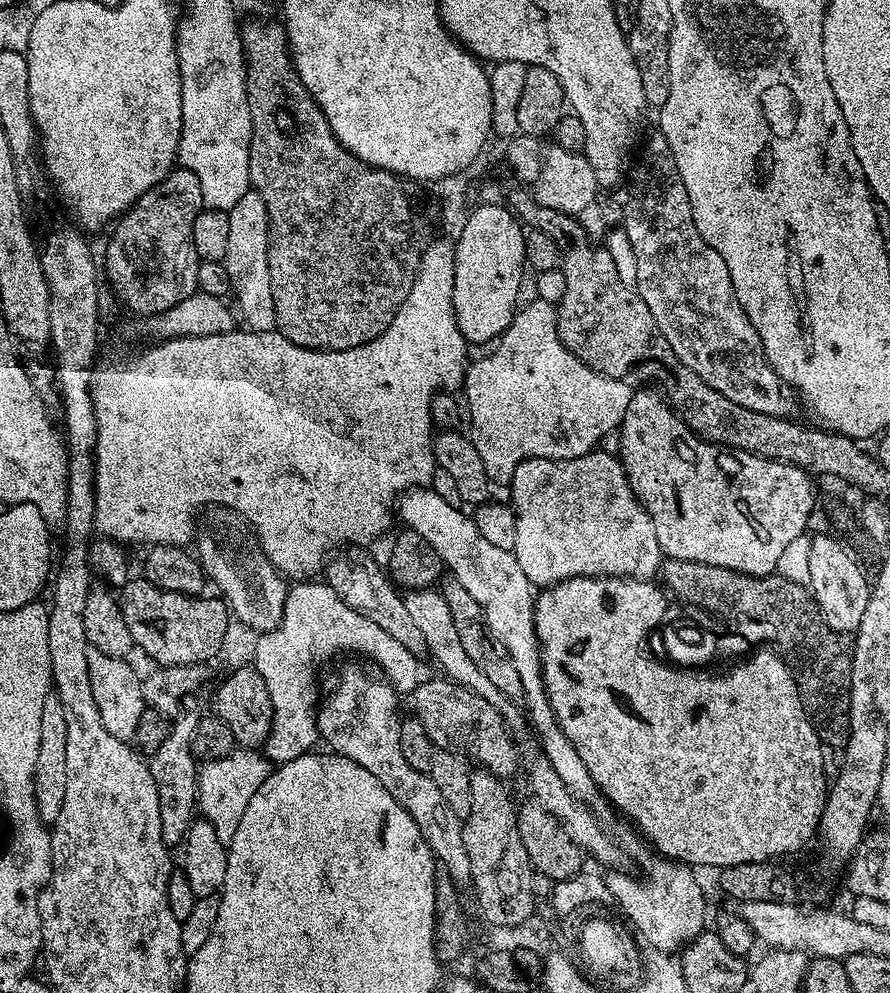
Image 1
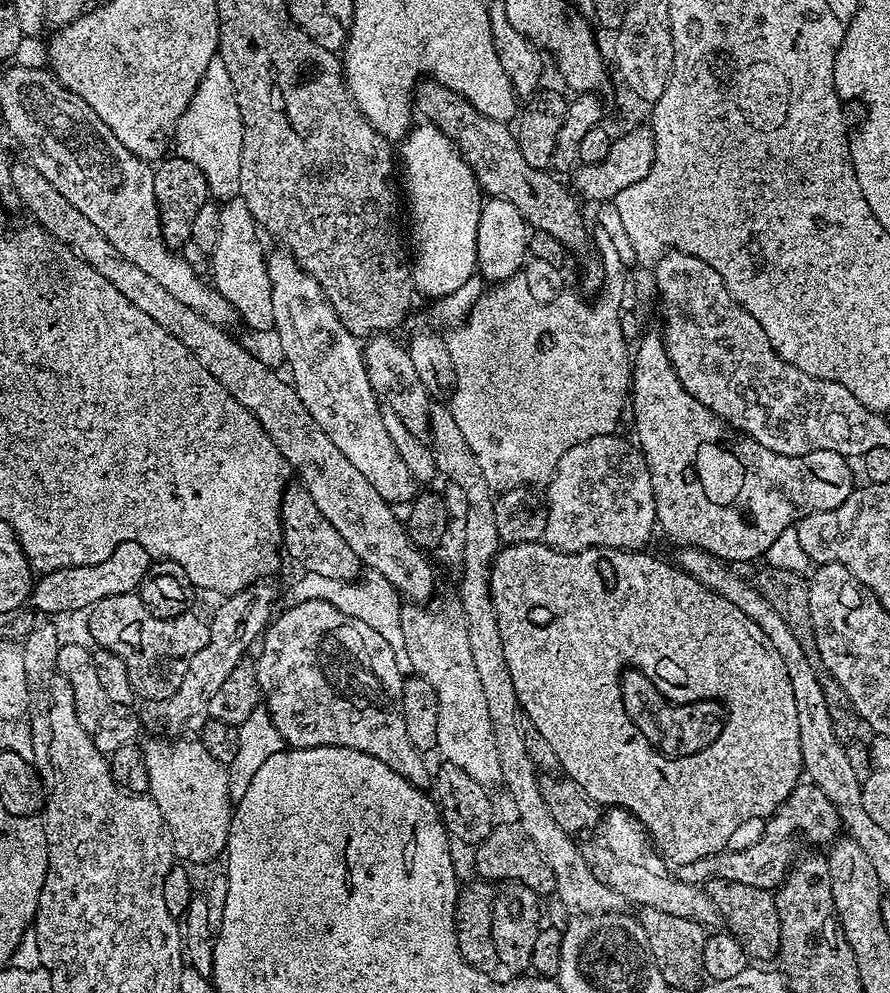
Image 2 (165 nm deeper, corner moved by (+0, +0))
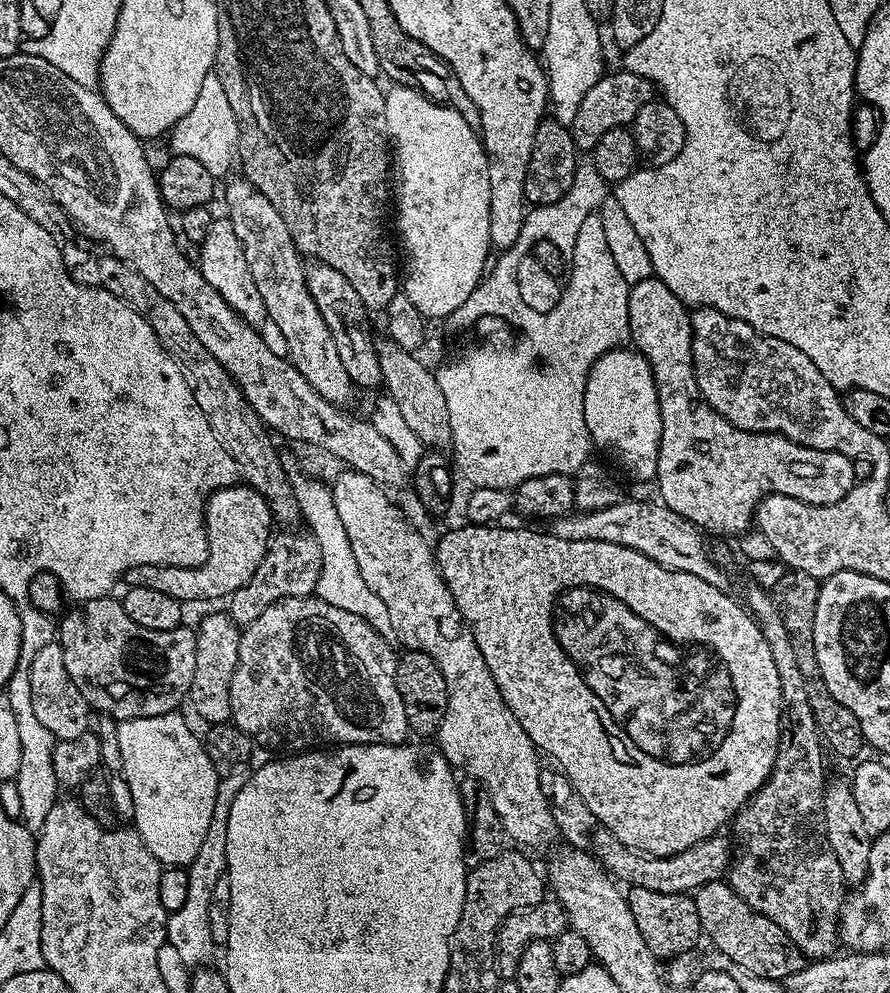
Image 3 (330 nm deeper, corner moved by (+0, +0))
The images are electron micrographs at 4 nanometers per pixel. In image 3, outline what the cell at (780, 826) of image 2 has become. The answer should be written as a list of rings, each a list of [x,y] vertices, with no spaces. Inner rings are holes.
[[[597,827],[592,834],[590,852],[600,867],[621,885],[664,894],[687,895],[695,893],[696,889],[711,880],[721,879],[727,873],[734,859],[734,844],[729,837],[728,840],[724,834],[717,834],[709,840],[698,842],[698,846],[690,846],[690,850],[682,850],[682,854],[647,856],[644,852],[636,852],[630,846],[618,842],[618,838],[614,838],[614,834],[610,834],[605,828]]]

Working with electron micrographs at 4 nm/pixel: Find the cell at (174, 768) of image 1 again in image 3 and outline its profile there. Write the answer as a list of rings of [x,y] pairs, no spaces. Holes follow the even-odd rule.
[[[284,530],[281,536],[273,535],[268,541],[265,557],[262,558],[248,582],[233,593],[226,604],[228,616],[238,626],[247,626],[262,614],[271,604],[286,598],[298,598],[310,596],[317,591],[320,572],[323,566],[322,551],[318,542],[307,531],[292,532],[296,530]]]

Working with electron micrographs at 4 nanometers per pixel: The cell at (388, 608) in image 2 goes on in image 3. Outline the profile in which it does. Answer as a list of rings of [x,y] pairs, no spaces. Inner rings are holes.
[[[301,440],[283,441],[278,447],[279,461],[282,468],[286,470],[288,481],[294,490],[295,500],[298,502],[301,519],[307,523],[309,533],[318,542],[323,556],[323,566],[317,584],[316,595],[320,600],[329,602],[350,614],[356,614],[362,618],[372,629],[374,629],[383,640],[390,645],[395,645],[397,635],[390,623],[390,614],[387,607],[383,605],[382,598],[375,594],[370,586],[363,581],[359,573],[358,564],[354,559],[354,552],[350,547],[350,540],[346,530],[343,529],[342,518],[339,517],[338,508],[334,505],[331,487],[304,472],[300,458],[306,458],[304,446]]]

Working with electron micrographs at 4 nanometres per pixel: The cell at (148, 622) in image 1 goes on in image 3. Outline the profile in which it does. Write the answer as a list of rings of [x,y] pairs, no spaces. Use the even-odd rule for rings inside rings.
[[[107,595],[77,603],[75,606],[72,606],[76,608],[69,610],[68,616],[59,617],[58,642],[62,646],[64,657],[66,658],[66,674],[70,674],[74,686],[78,686],[82,698],[86,698],[89,709],[96,711],[97,708],[97,713],[112,716],[117,722],[129,720],[130,718],[146,718],[147,716],[157,716],[158,714],[177,711],[181,707],[179,704],[183,705],[185,703],[188,691],[190,690],[190,678],[194,678],[195,631],[183,626],[174,630],[146,630],[146,626],[138,626],[138,622],[134,622],[134,618],[130,618],[130,614],[126,614],[123,603],[119,599],[112,599],[111,595]]]

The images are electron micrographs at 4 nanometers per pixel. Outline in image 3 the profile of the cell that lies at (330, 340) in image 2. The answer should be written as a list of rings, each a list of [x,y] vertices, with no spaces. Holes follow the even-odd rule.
[[[237,178],[229,179],[228,185],[223,185],[224,204],[228,207],[226,219],[234,226],[234,234],[238,234],[238,242],[242,242],[242,254],[246,254],[246,266],[250,266],[251,277],[258,286],[258,291],[262,296],[265,314],[269,321],[276,323],[276,328],[280,331],[280,336],[284,339],[287,355],[290,357],[292,365],[310,382],[312,389],[322,398],[326,398],[331,404],[347,405],[347,400],[354,393],[354,385],[350,374],[346,374],[346,366],[342,366],[342,358],[338,354],[338,346],[330,334],[330,328],[326,326],[326,320],[322,318],[322,312],[310,298],[310,290],[306,286],[306,274],[304,273],[306,264],[302,259],[296,244],[292,241],[290,230],[286,222],[282,222],[282,214],[274,210],[274,205],[270,203],[270,198],[262,194],[252,185],[249,180]]]

